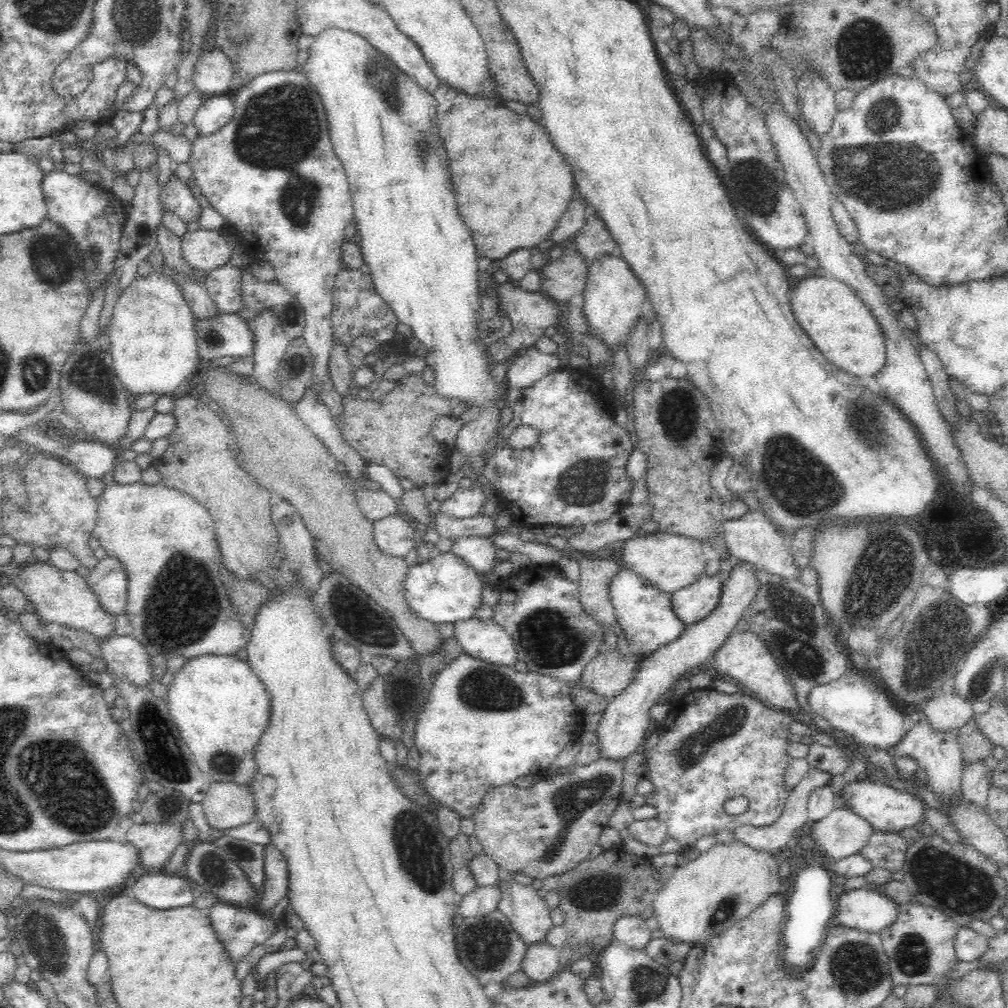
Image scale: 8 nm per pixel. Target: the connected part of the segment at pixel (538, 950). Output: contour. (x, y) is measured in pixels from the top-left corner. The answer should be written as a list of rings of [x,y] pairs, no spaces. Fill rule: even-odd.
[[[536,942],[528,945],[521,968],[530,980],[546,982],[560,970],[565,957],[560,950],[547,942]]]

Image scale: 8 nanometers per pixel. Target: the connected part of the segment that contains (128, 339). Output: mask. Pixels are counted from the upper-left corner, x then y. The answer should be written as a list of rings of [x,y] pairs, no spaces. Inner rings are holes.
[[[158,269],[148,276],[136,275],[114,305],[108,332],[111,342],[108,351],[113,358],[116,375],[124,387],[135,397],[152,393],[171,396],[181,385],[190,384],[196,378],[196,364],[199,360],[197,320],[195,312],[185,300],[183,286],[175,278]]]

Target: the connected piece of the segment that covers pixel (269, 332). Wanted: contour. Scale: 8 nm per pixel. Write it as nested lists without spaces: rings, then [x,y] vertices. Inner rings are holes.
[[[270,305],[260,309],[254,318],[247,320],[249,328],[255,334],[254,368],[252,375],[256,384],[276,398],[278,385],[275,382],[275,370],[284,356],[291,340],[280,325],[278,314]]]

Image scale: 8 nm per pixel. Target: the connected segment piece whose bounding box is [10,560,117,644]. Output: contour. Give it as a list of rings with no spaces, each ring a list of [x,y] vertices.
[[[31,560],[24,565],[11,562],[10,566],[12,565],[19,570],[13,583],[18,585],[18,589],[22,590],[29,602],[33,604],[42,622],[57,622],[64,627],[86,630],[90,636],[94,636],[98,644],[117,635],[114,627],[116,614],[102,607],[102,603],[85,577],[78,575],[76,571],[60,570],[48,562]]]

